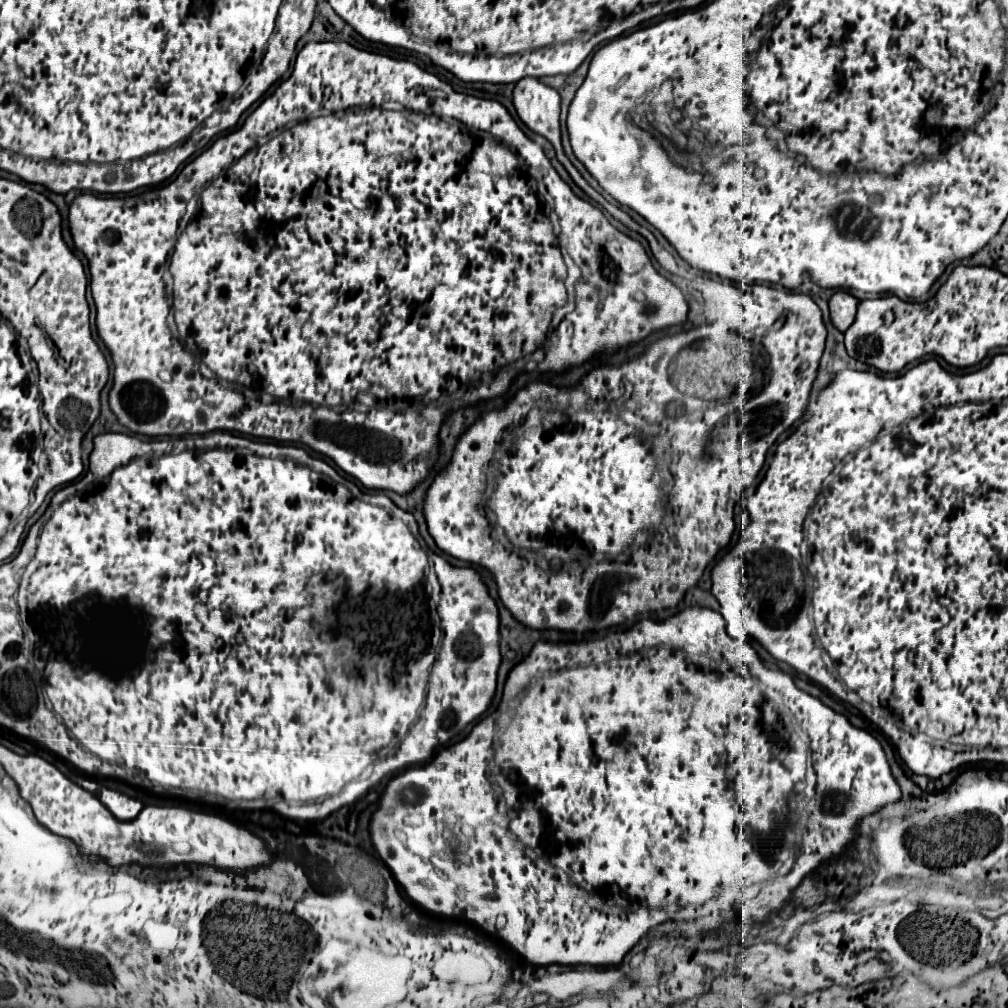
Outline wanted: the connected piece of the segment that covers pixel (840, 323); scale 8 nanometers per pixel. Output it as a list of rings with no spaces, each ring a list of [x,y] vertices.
[[[836,292],[828,306],[830,306],[830,318],[832,318],[832,324],[844,332],[850,324],[852,324],[852,318],[856,316],[856,304],[858,300],[854,296],[850,296],[848,292]]]

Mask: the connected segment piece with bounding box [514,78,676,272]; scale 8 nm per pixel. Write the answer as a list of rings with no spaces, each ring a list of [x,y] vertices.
[[[524,78],[524,80],[520,80],[518,84],[516,84],[516,88],[514,88],[514,106],[516,106],[516,112],[518,112],[518,116],[520,116],[520,120],[532,130],[532,132],[536,132],[536,134],[540,134],[540,136],[544,136],[548,142],[552,142],[552,146],[554,146],[554,150],[556,150],[556,156],[558,156],[558,162],[568,170],[568,174],[572,176],[572,180],[594,200],[594,202],[598,202],[602,208],[606,208],[616,220],[620,220],[628,230],[634,230],[634,232],[638,232],[638,234],[642,234],[646,240],[648,240],[648,244],[650,244],[650,250],[652,250],[652,254],[654,254],[654,258],[660,262],[660,266],[662,268],[666,268],[666,270],[670,270],[670,272],[674,272],[676,270],[676,262],[674,262],[674,258],[666,252],[666,250],[662,250],[660,248],[660,244],[658,244],[658,240],[652,236],[652,232],[650,230],[646,230],[646,228],[642,228],[642,226],[638,226],[628,214],[624,214],[618,206],[612,206],[610,202],[606,202],[582,176],[580,176],[580,172],[572,166],[572,162],[566,158],[566,154],[564,154],[564,150],[562,150],[562,144],[560,144],[560,96],[558,96],[558,92],[554,90],[554,88],[550,88],[550,86],[546,86],[546,84],[542,84],[542,82],[538,82],[536,78]]]

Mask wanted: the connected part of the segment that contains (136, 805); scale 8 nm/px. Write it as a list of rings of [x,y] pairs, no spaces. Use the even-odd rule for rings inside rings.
[[[102,788],[98,792],[98,800],[112,812],[112,816],[116,816],[118,820],[134,820],[138,816],[138,812],[142,810],[142,802],[128,798],[116,790],[110,788]]]

